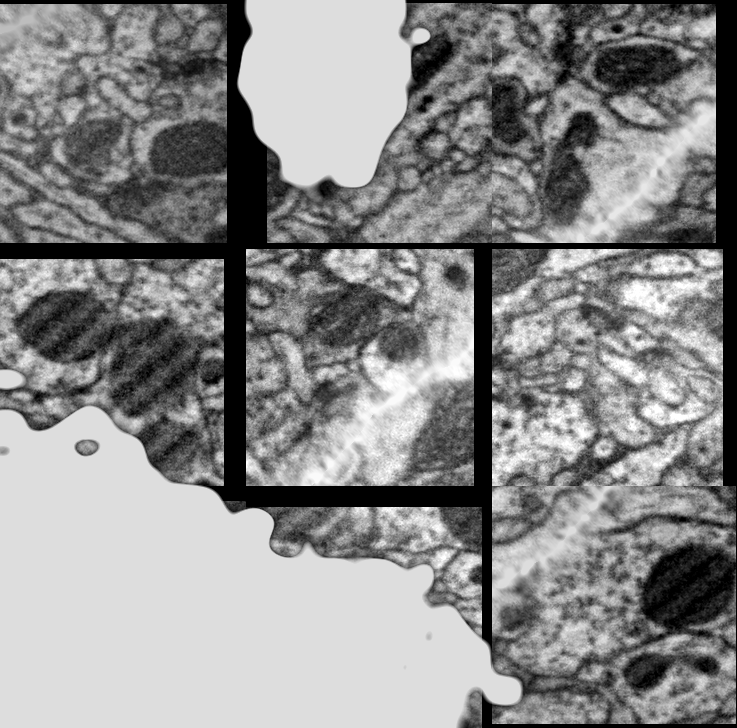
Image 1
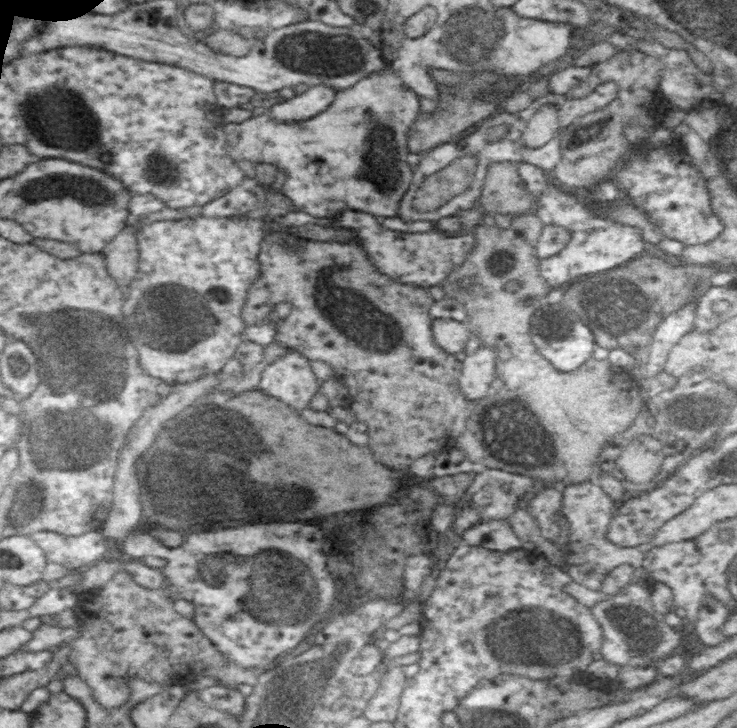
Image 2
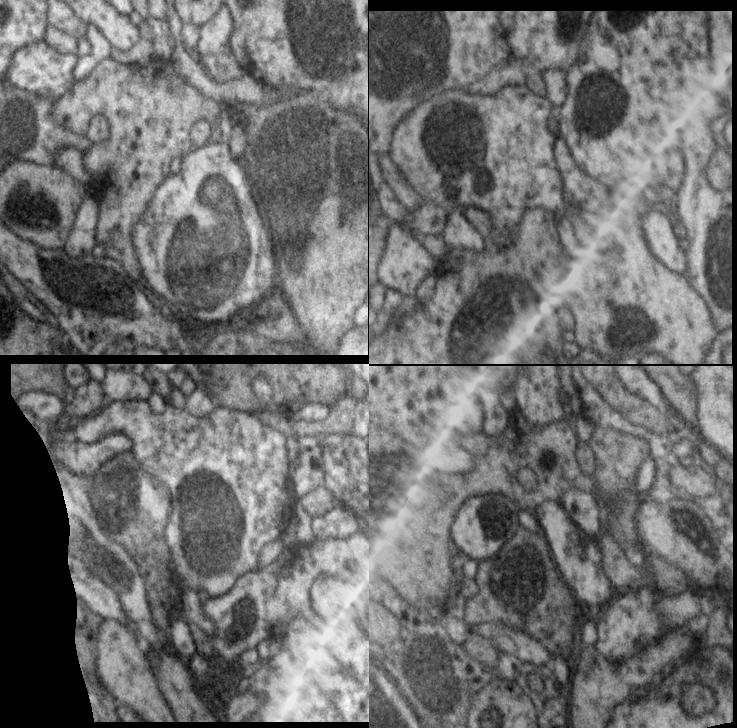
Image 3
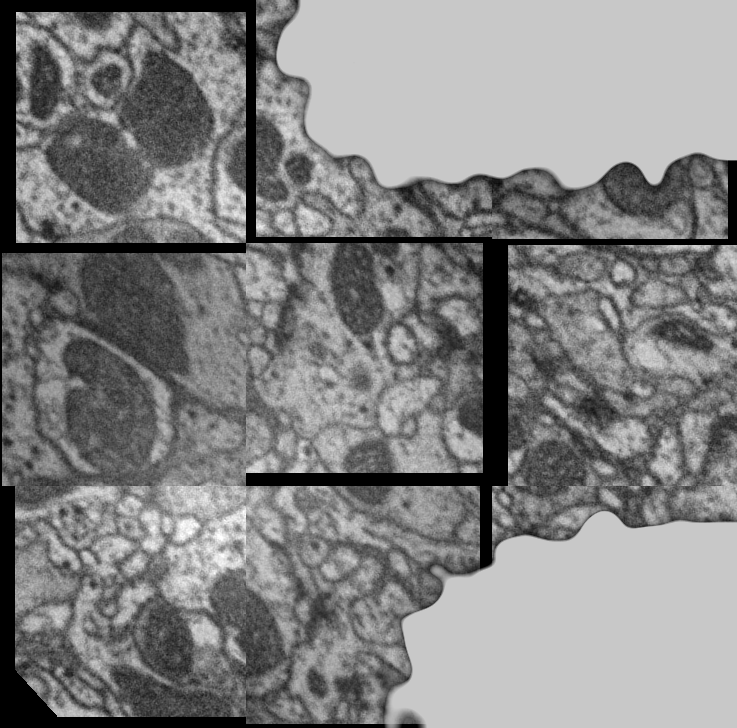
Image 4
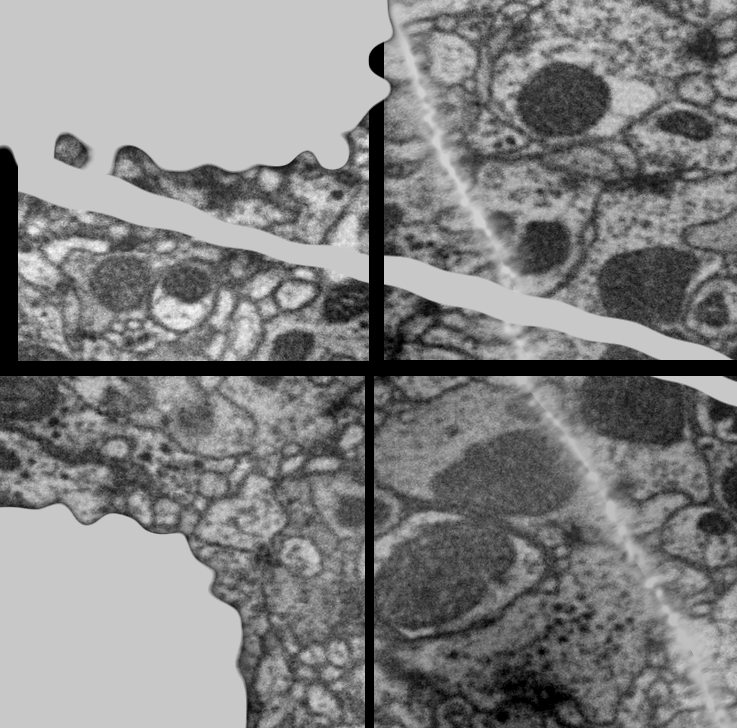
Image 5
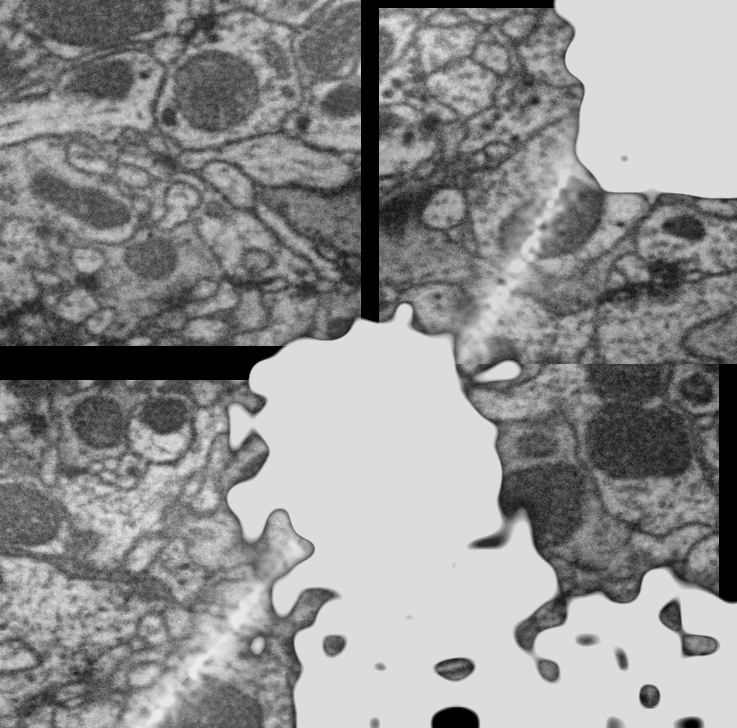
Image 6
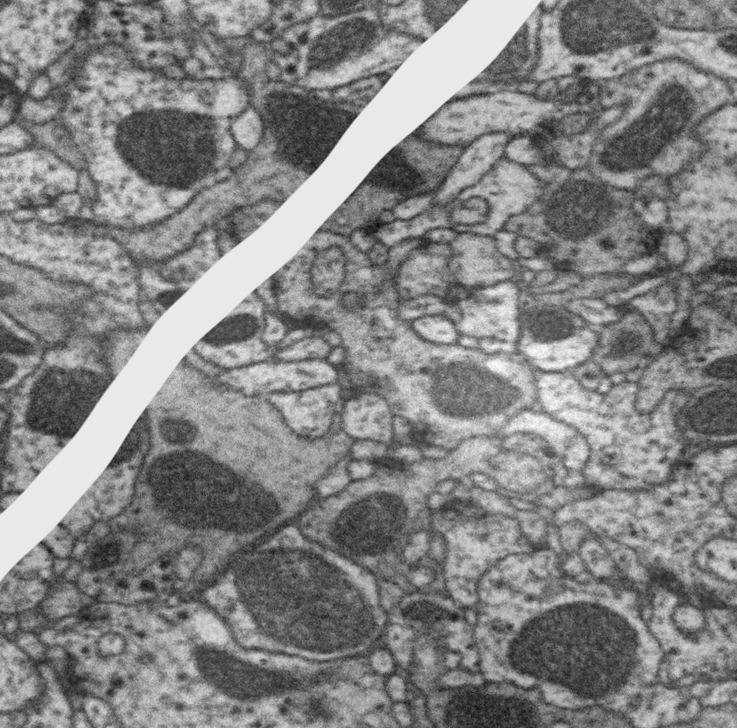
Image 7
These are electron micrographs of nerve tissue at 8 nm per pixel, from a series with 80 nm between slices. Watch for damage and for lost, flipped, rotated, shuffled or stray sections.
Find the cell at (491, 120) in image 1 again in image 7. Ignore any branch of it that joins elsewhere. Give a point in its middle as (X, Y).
(309, 413)

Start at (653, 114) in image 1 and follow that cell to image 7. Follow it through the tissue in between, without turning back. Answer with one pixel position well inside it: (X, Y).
(246, 128)

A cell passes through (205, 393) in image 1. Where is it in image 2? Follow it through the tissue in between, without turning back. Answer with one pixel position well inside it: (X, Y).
(18, 369)

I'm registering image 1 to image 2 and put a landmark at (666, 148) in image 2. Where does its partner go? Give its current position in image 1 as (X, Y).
(538, 405)

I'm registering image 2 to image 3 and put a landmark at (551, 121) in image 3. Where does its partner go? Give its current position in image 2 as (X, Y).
(174, 219)

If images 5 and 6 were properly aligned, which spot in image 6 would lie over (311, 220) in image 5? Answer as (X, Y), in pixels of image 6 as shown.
(279, 331)

